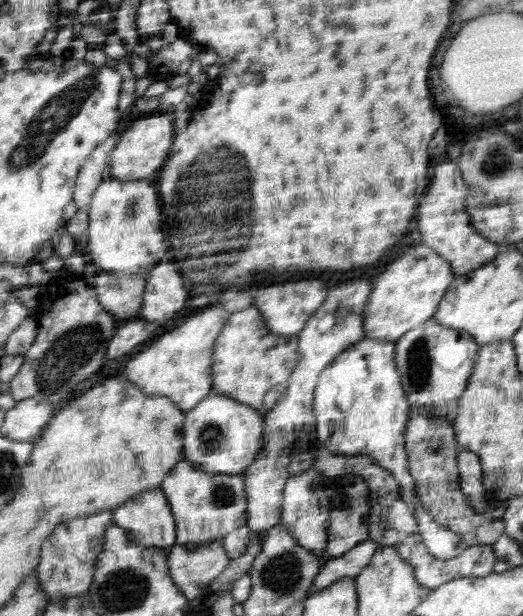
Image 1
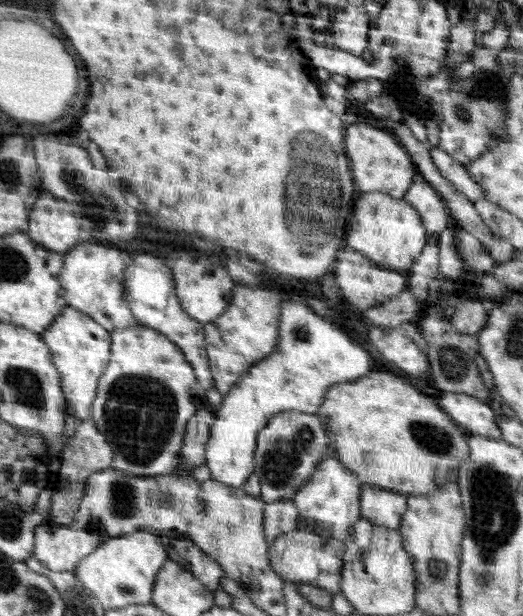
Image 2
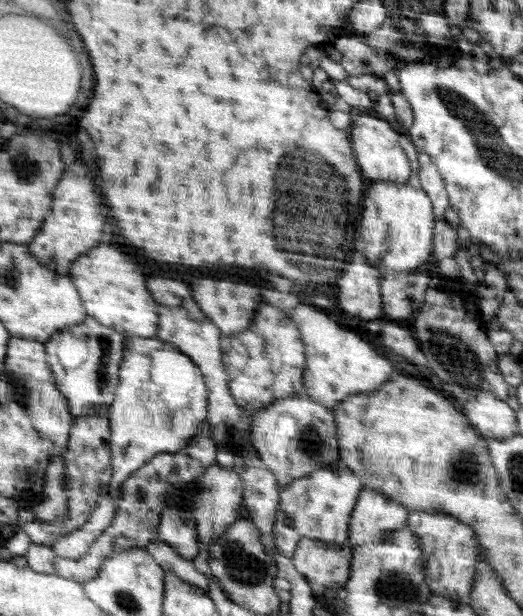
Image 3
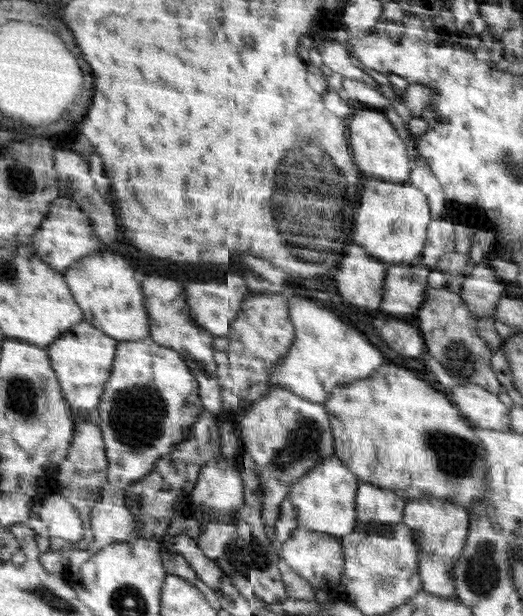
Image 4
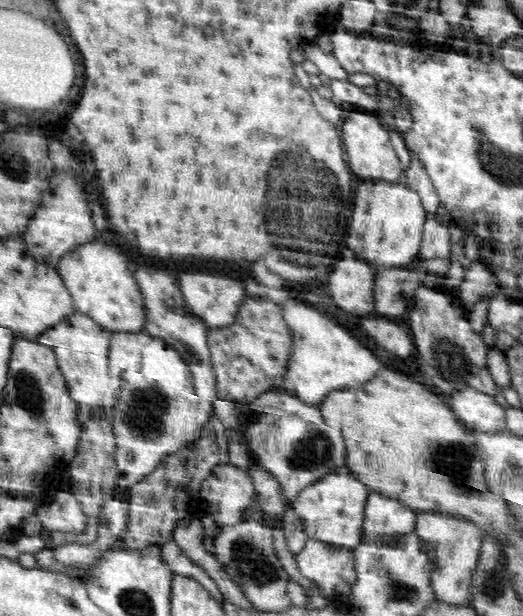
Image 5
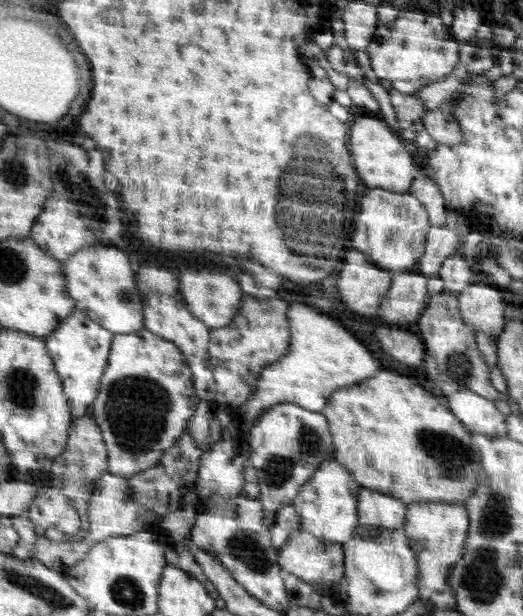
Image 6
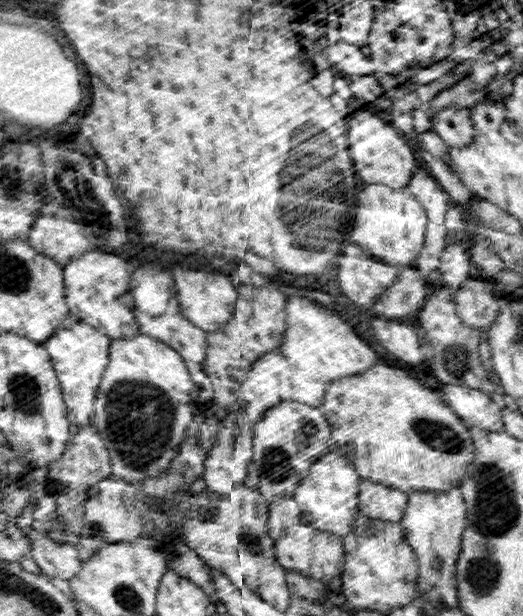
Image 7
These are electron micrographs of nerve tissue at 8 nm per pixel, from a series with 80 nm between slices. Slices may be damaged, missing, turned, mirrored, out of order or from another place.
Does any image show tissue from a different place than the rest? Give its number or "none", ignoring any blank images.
none

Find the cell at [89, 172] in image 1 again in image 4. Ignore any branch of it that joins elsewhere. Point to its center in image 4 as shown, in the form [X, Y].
[424, 178]

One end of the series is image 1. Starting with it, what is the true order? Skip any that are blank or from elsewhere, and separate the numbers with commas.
1, 3, 5, 4, 6, 7, 2

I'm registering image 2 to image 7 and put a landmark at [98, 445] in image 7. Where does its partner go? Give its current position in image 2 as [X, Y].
[98, 439]

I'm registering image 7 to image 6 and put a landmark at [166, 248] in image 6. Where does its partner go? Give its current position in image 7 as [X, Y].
[166, 254]

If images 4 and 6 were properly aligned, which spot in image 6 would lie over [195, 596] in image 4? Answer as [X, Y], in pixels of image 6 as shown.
[194, 589]

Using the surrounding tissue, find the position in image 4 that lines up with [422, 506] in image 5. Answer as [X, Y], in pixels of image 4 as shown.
[412, 495]

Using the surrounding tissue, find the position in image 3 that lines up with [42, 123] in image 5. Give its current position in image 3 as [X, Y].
[51, 127]

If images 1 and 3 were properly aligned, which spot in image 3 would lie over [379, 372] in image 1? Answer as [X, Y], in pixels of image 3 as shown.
[143, 372]

